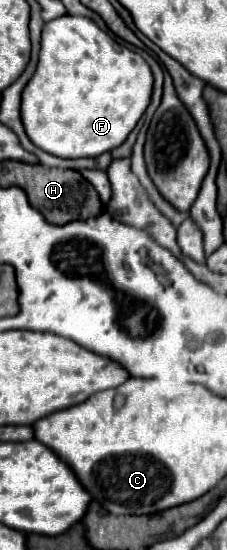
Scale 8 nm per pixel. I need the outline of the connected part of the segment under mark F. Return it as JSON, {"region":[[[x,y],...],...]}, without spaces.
{"region":[[[84,16],[56,18],[42,28],[38,66],[22,94],[28,138],[52,156],[96,158],[120,146],[150,104],[152,72],[136,52],[118,44]]]}

